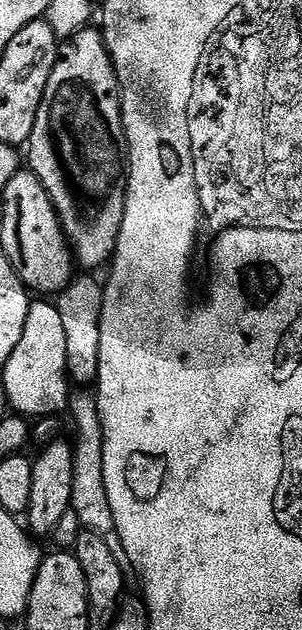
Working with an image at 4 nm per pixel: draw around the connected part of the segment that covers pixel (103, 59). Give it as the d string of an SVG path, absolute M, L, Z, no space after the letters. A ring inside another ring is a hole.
M86 27L80 29L73 37L60 42L57 50L57 62L51 71L51 79L47 79L47 87L45 88L43 99L41 100L39 115L35 119L33 133L29 136L27 152L29 152L29 157L27 153L28 168L43 183L43 187L47 191L47 195L55 207L57 218L61 220L61 230L63 230L65 237L69 241L69 247L73 251L76 264L80 266L80 268L82 265L85 271L93 271L89 269L97 269L100 265L108 266L113 260L114 253L117 252L117 240L121 234L123 215L125 214L125 191L129 187L129 179L127 176L125 128L123 127L123 119L121 118L121 88L117 85L117 68L113 66L113 60L109 54L108 47L105 46L105 39L101 35L100 28Z

